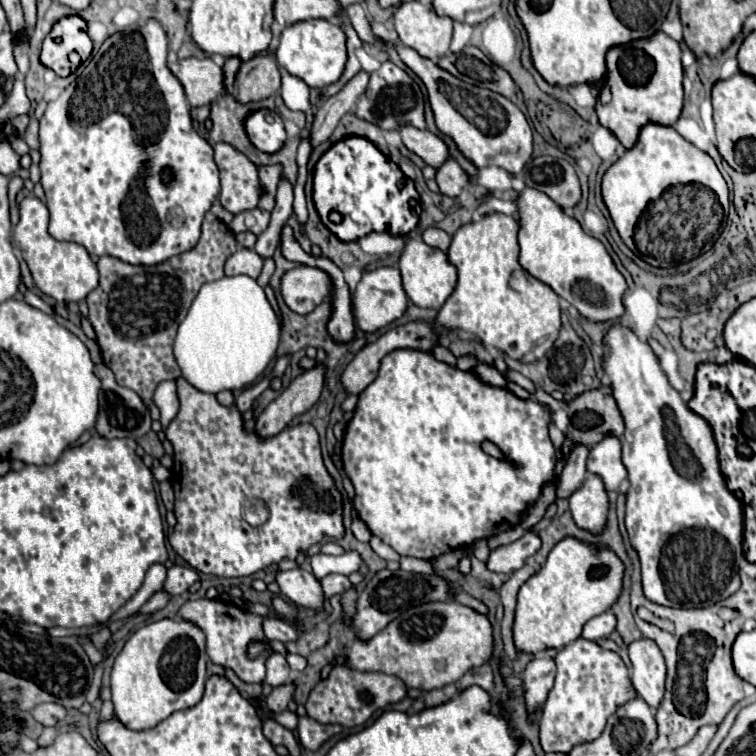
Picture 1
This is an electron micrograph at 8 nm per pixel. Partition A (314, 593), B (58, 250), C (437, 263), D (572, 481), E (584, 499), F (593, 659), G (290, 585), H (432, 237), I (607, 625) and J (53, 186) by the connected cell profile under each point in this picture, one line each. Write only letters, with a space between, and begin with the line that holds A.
A G
B
C
D
E
F
H
I
J

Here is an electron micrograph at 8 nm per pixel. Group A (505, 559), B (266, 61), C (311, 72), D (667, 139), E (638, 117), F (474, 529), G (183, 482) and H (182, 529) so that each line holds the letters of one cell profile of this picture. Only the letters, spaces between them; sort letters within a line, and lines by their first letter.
A
B
C
D
E
F
G H

